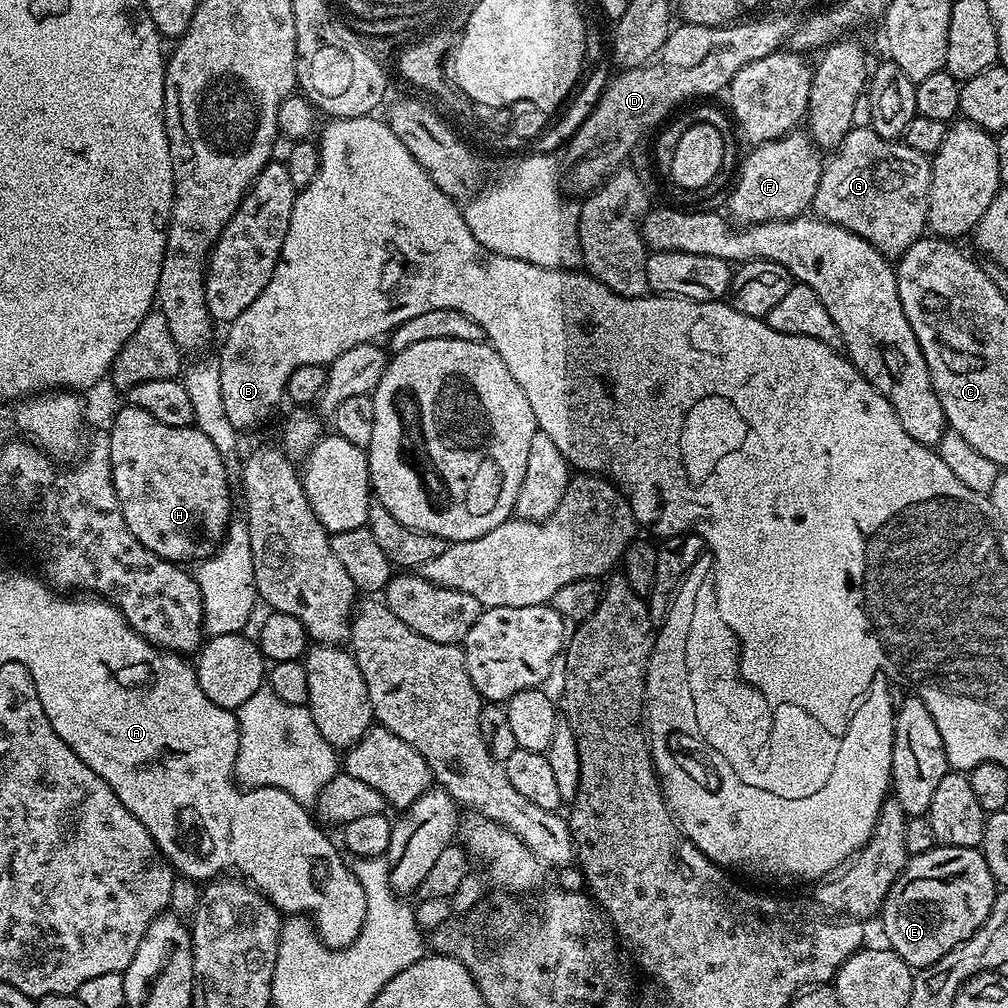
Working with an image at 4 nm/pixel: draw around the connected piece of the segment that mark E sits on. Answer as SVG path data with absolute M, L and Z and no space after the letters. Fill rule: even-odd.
M946 844L926 850L926 854L911 857L884 900L882 921L884 936L888 939L885 940L887 947L897 952L914 970L928 967L960 943L966 942L986 922L997 893L996 879L990 874L990 866L986 866L986 858L979 848L959 848Z

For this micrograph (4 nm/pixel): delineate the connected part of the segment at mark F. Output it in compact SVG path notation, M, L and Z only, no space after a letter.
M793 130L777 140L755 145L752 153L739 161L738 175L731 185L732 197L728 200L733 221L747 226L771 220L793 220L811 209L825 161L820 160L821 149L812 137L801 132Z

